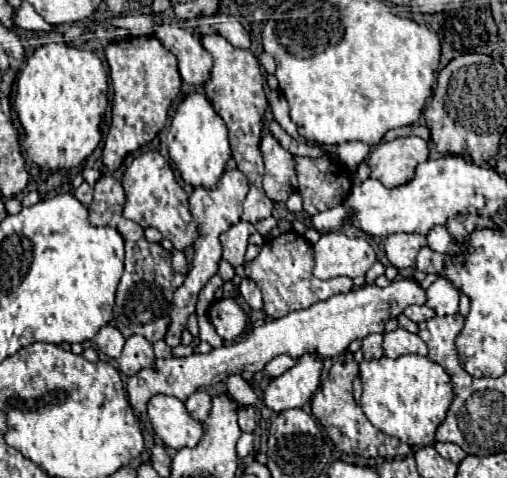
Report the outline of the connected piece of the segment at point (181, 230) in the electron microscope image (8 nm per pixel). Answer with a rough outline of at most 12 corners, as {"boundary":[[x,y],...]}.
{"boundary":[[159,152],[121,180],[123,216],[157,228],[175,250],[197,238],[185,190]]}

